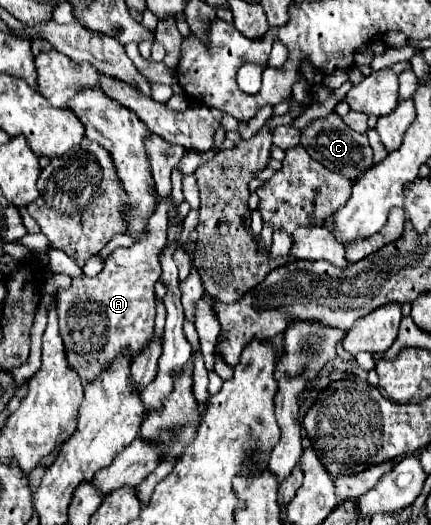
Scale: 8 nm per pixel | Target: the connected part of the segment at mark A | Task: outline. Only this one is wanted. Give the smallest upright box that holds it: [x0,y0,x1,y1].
[58,202,168,382]

